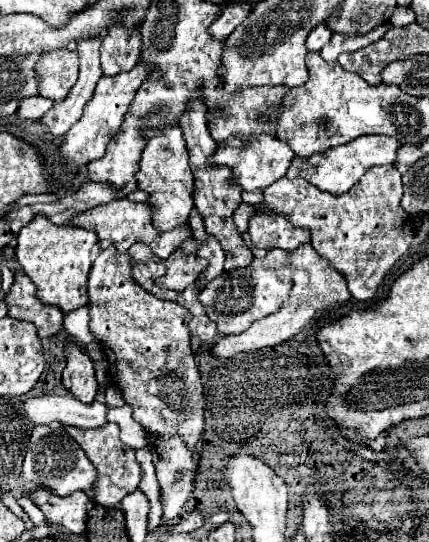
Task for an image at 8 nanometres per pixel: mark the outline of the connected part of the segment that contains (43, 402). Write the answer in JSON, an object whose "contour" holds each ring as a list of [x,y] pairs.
{"contour":[[[44,395],[38,399],[28,399],[22,405],[24,415],[40,425],[50,423],[68,423],[74,427],[102,427],[106,419],[106,405],[92,401],[82,403],[76,397],[60,397],[60,395]]]}

